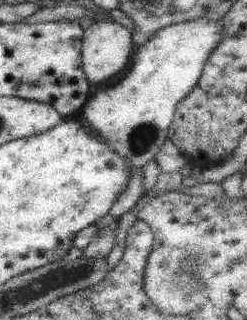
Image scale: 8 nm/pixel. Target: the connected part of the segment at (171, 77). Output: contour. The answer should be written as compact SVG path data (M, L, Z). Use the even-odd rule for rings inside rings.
M200 18L165 27L137 50L133 68L123 80L105 90L96 89L98 95L84 109L82 121L130 164L131 180L137 169L154 161L166 145L180 103L199 87L208 62L225 36L224 19Z

